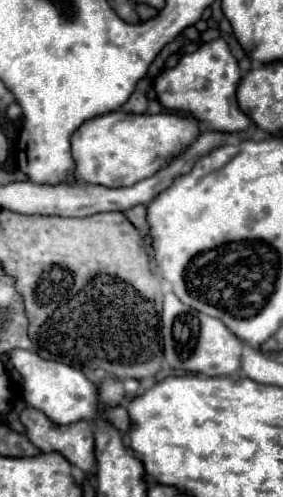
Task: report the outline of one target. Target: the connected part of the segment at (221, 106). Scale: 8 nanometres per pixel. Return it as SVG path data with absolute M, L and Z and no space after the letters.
M214 39L204 43L194 53L182 55L176 67L162 71L154 83L154 89L158 93L158 101L166 109L188 111L210 131L238 133L248 129L252 123L252 119L236 105L236 85L240 83L240 77L238 61L230 53L228 43L224 39Z

